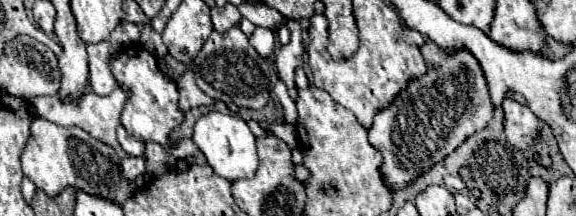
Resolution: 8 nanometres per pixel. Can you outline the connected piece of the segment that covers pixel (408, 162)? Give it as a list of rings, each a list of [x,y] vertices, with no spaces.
[[[427,41],[421,53],[427,61],[427,73],[411,81],[387,109],[379,111],[369,129],[369,143],[383,157],[379,173],[391,191],[407,189],[417,177],[463,145],[467,137],[481,131],[493,117],[487,81],[471,53],[447,53],[433,41]]]

